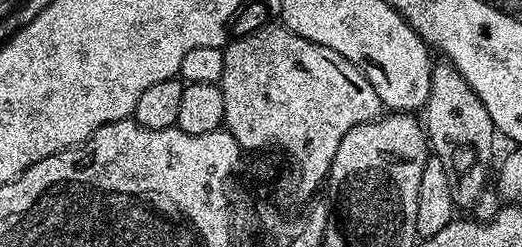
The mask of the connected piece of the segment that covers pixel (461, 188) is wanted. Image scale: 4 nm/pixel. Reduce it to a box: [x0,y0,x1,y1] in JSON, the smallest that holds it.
[423,60,495,208]

